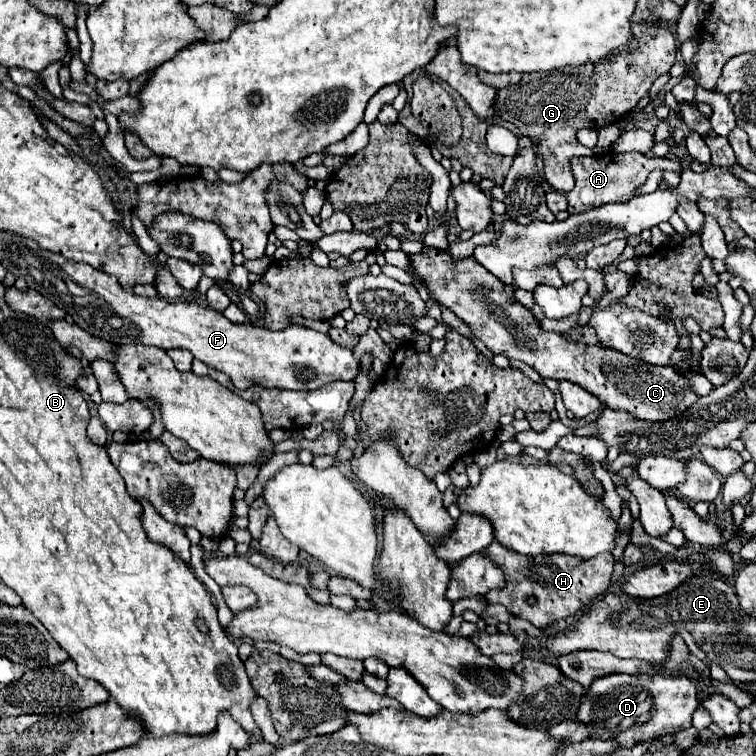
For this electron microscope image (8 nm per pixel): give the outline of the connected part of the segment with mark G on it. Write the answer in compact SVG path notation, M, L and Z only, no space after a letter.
M638 23L632 29L634 33L634 45L622 51L616 51L612 59L602 59L602 63L586 63L586 67L566 69L566 71L552 71L552 73L526 73L518 83L498 89L494 99L494 111L504 121L516 125L522 135L526 135L534 145L536 151L544 157L544 179L556 189L556 191L572 191L574 187L574 175L570 169L570 143L576 145L576 131L582 127L588 129L602 129L606 125L616 123L626 113L630 113L638 101L650 91L652 83L670 71L676 57L676 41L668 27L658 23Z

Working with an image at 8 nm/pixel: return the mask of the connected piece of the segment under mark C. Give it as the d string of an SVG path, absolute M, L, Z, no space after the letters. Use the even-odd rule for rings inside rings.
M426 247L420 255L410 255L410 261L412 269L428 283L430 295L442 307L456 313L492 353L518 359L534 367L542 377L556 381L568 379L598 397L606 407L626 411L642 421L668 421L682 415L698 401L690 381L672 367L638 363L628 355L598 345L590 347L584 343L570 343L560 333L542 331L530 309L512 299L514 291L504 287L498 277L478 265L474 257L456 261L446 251Z

